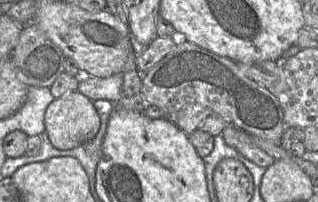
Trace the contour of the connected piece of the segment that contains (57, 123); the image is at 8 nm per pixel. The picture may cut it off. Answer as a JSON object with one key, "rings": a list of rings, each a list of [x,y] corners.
{"rings":[[[78,90],[55,98],[45,112],[45,131],[54,147],[73,149],[94,138],[100,116],[93,101]]]}

